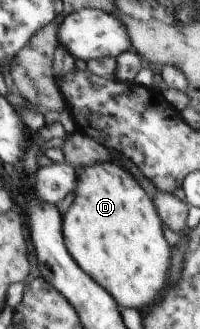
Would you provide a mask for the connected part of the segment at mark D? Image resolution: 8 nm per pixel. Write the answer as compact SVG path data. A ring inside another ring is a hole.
M95 163L83 167L78 173L75 201L64 215L63 235L71 257L83 267L121 308L133 308L146 312L157 296L166 291L169 267L171 267L171 245L165 239L165 224L158 213L158 207L147 191L139 185L133 173L119 167L116 163Z

